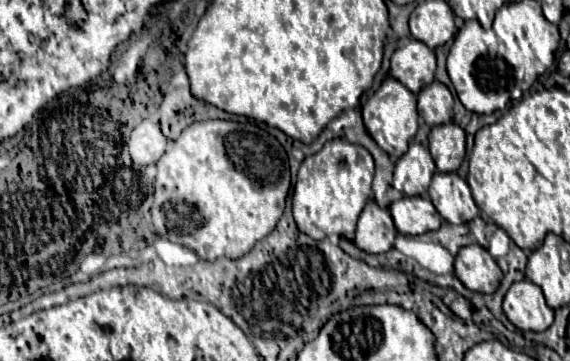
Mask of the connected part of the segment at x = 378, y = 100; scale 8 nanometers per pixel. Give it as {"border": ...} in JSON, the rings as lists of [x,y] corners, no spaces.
{"border":[[[386,78],[382,82],[382,86],[376,90],[376,94],[366,102],[362,116],[364,116],[368,134],[374,138],[374,142],[382,150],[386,150],[390,154],[392,162],[396,162],[408,150],[408,142],[416,136],[416,130],[418,130],[416,98],[404,84],[400,84],[394,78]]]}

